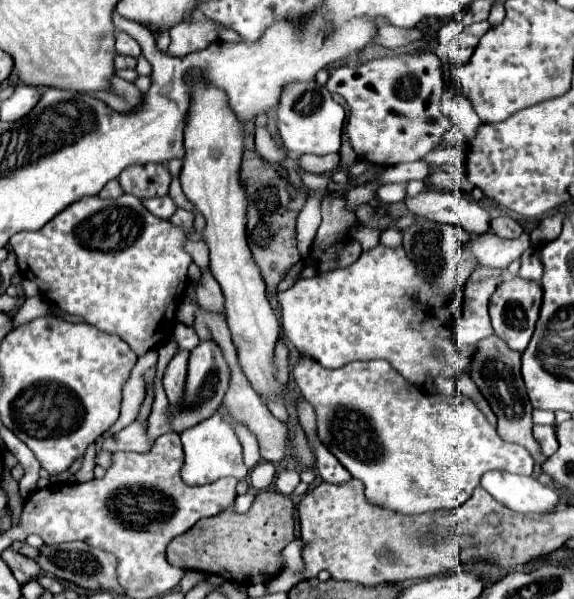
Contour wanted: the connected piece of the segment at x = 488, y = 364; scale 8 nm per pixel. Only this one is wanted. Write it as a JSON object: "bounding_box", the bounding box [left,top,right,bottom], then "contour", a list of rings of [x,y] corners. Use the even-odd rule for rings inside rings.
{"bounding_box":[470,336,546,464],"contour":[[[498,336],[484,338],[474,344],[472,354],[472,374],[470,378],[482,392],[482,396],[488,400],[492,412],[498,418],[498,434],[506,442],[514,442],[524,446],[532,458],[542,464],[546,458],[540,452],[540,446],[532,438],[532,404],[528,402],[528,394],[524,390],[524,382],[520,376],[520,354],[512,352],[504,340]]]}

